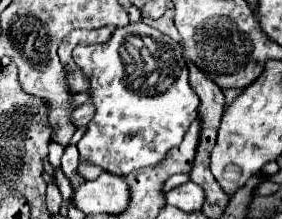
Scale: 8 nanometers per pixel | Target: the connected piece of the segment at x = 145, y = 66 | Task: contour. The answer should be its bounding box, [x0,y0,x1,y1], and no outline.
[73,21,199,175]

